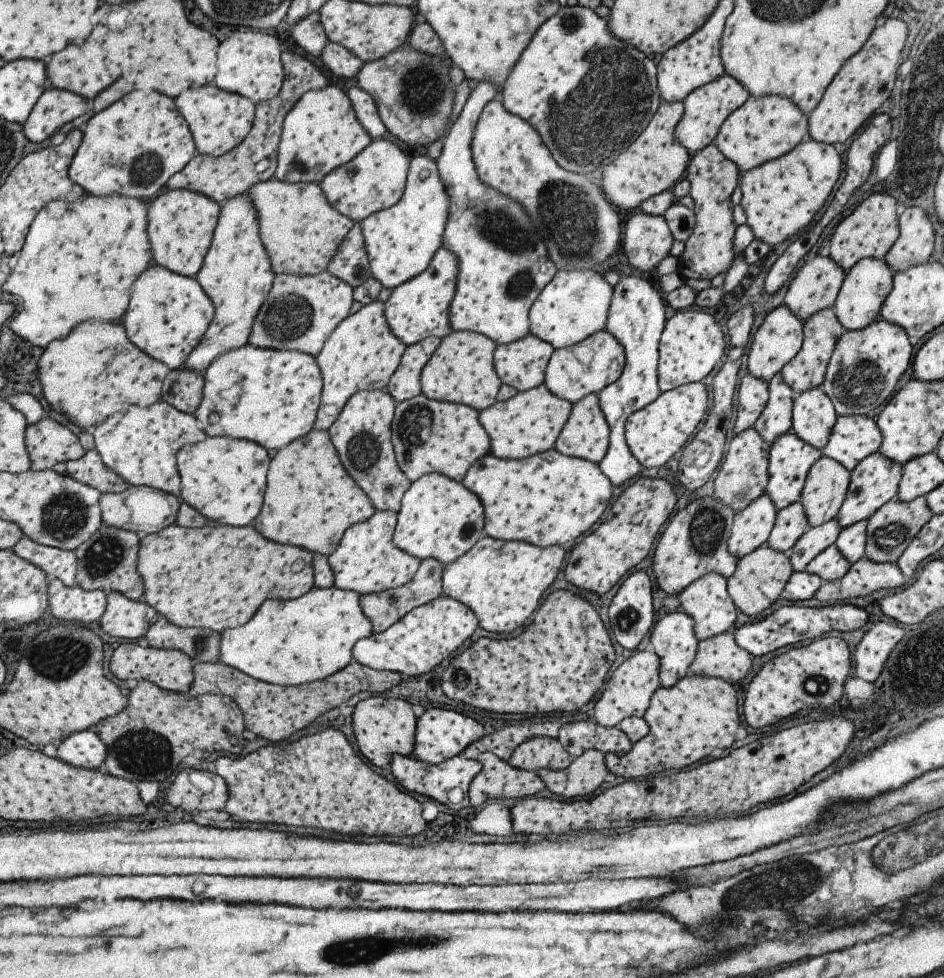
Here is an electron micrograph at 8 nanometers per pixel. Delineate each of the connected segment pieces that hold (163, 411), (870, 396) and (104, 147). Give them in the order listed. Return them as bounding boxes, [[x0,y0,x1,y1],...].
[[91,401,207,497],[819,318,912,419],[69,90,197,200]]

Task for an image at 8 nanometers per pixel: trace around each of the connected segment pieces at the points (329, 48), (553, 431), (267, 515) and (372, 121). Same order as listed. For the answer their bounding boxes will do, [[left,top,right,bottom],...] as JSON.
[[320,39,364,78],[479,383,573,459],[254,428,375,557],[348,85,387,140]]

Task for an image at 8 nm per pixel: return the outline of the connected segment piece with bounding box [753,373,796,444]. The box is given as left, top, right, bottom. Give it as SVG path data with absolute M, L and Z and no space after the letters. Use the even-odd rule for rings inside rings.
M780 373L768 383L769 399L753 428L767 443L772 444L779 436L792 432L792 409L796 394Z

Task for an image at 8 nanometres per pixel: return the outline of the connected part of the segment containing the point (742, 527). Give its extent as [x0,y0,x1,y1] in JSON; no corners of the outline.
[728,494,777,560]

